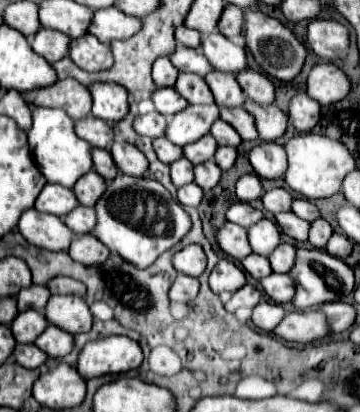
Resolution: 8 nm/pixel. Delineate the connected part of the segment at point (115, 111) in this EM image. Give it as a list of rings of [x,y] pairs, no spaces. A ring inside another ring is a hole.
[[[93,82],[87,88],[93,98],[93,116],[105,122],[115,122],[127,114],[129,102],[125,86],[117,86],[115,82]]]

